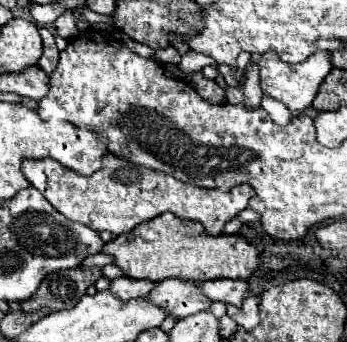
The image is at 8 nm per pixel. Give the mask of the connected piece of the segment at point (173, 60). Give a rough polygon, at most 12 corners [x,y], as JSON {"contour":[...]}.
{"contour":[[171,46],[157,50],[153,60],[179,64],[181,54]]}

